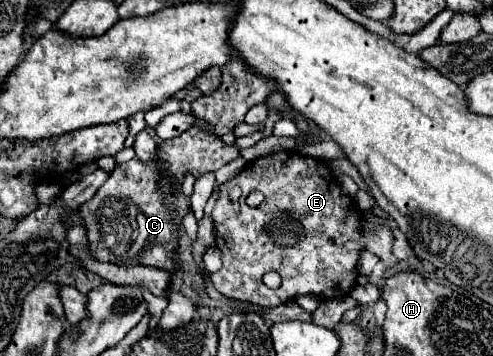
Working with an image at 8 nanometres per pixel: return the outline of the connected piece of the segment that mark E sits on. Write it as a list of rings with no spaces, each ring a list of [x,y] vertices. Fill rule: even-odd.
[[[279,151],[279,153],[273,153],[273,155],[259,157],[259,159],[251,161],[251,163],[247,163],[247,165],[241,169],[241,173],[237,173],[233,179],[225,181],[225,183],[221,185],[221,193],[219,193],[219,199],[217,199],[215,209],[213,209],[213,223],[215,223],[215,233],[217,233],[215,245],[217,245],[217,249],[221,251],[221,261],[223,261],[223,267],[221,267],[217,273],[211,275],[211,281],[213,281],[215,289],[217,289],[219,293],[227,295],[227,297],[233,297],[233,299],[239,299],[239,301],[247,301],[247,303],[257,303],[257,305],[263,305],[263,307],[277,307],[277,305],[283,305],[283,303],[287,303],[289,299],[293,299],[295,295],[313,295],[313,297],[317,297],[317,299],[321,299],[321,301],[347,297],[349,291],[355,287],[355,281],[357,281],[357,261],[359,261],[361,251],[371,251],[373,255],[377,255],[377,257],[385,263],[385,269],[389,269],[389,267],[393,267],[393,265],[397,263],[395,255],[391,253],[391,249],[393,249],[393,239],[395,239],[393,233],[391,233],[391,229],[389,229],[387,225],[377,225],[377,227],[373,227],[373,229],[365,229],[365,227],[363,227],[361,213],[359,213],[359,209],[355,207],[355,201],[353,201],[351,197],[347,197],[347,195],[341,191],[339,179],[329,171],[327,161],[323,161],[323,159],[313,159],[313,157],[303,157],[303,155],[293,153],[293,151]],[[251,191],[261,191],[261,193],[265,195],[265,199],[263,199],[261,205],[249,207],[249,205],[245,203],[245,199],[247,199],[247,195],[249,195]],[[267,271],[277,271],[277,273],[281,275],[283,285],[281,285],[279,289],[269,289],[269,287],[261,281],[261,277],[263,277]]]

